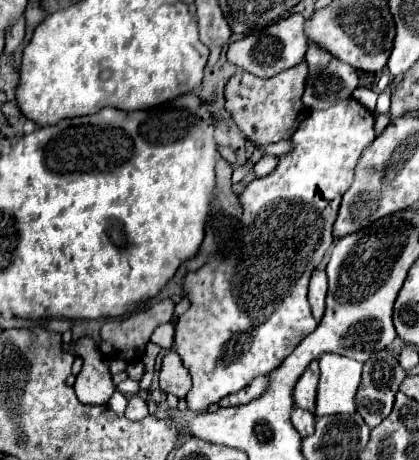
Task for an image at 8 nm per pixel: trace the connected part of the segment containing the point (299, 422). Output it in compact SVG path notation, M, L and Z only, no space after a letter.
M294 408L292 412L292 426L298 430L298 434L302 438L314 434L314 416L306 410L300 410L300 408Z

